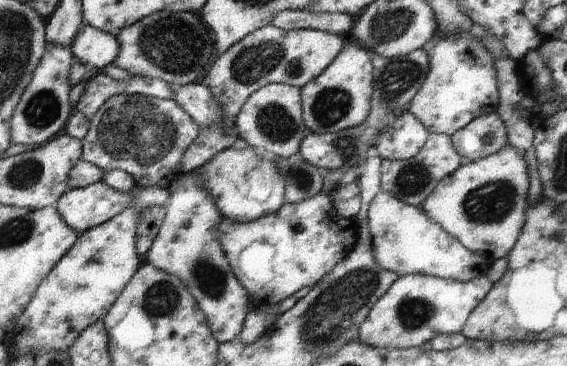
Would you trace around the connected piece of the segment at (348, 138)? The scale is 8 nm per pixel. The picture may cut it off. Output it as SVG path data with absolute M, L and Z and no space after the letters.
M424 48L392 59L372 54L372 63L373 94L371 94L371 110L367 114L367 120L359 126L345 128L339 132L322 135L309 132L301 141L298 153L314 167L328 171L343 170L349 164L361 167L366 158L372 155L379 136L399 116L408 112L411 99L419 92L429 72L429 57Z

